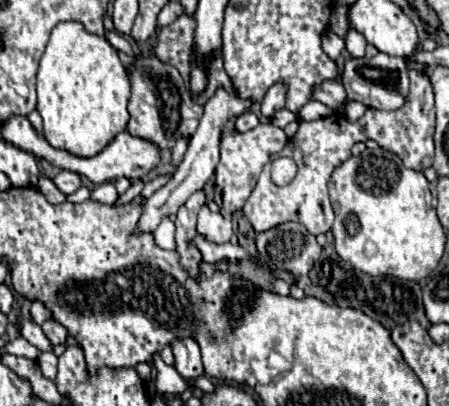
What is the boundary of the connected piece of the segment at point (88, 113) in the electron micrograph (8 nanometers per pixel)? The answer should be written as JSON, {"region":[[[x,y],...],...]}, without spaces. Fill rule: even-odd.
{"region":[[[62,22],[52,30],[46,52],[38,68],[38,106],[44,120],[44,138],[52,148],[66,150],[80,158],[92,158],[102,152],[116,134],[126,130],[128,124],[128,98],[130,98],[130,80],[126,68],[122,66],[118,52],[112,44],[96,34],[88,34],[78,22]]]}

